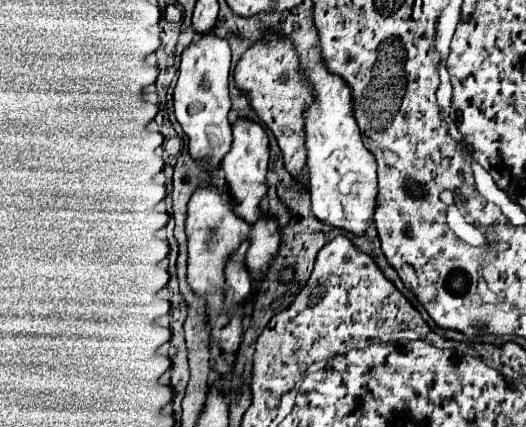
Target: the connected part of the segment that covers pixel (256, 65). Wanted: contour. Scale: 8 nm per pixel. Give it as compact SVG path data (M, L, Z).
M276 33L266 37L264 41L258 41L252 45L242 59L236 65L234 71L236 87L248 93L248 99L254 107L254 111L260 115L260 119L272 129L272 133L278 139L278 145L284 153L284 165L286 169L306 185L306 171L304 171L304 121L302 121L302 111L306 103L312 101L310 97L310 87L308 81L300 75L298 69L298 53L294 51L292 43L288 39L280 39Z

